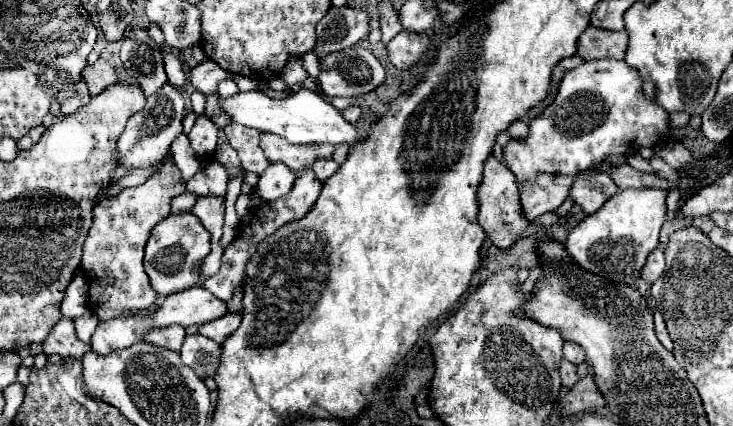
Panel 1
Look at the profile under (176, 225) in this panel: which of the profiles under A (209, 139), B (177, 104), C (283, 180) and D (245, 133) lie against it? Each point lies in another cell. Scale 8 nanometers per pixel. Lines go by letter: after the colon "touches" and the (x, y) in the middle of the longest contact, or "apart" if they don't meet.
A: apart
B: apart
C: apart
D: apart

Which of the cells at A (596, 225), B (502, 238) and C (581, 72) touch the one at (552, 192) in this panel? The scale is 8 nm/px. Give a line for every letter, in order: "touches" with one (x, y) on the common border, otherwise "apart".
A: apart
B: touches (521, 206)
C: touches (546, 173)

